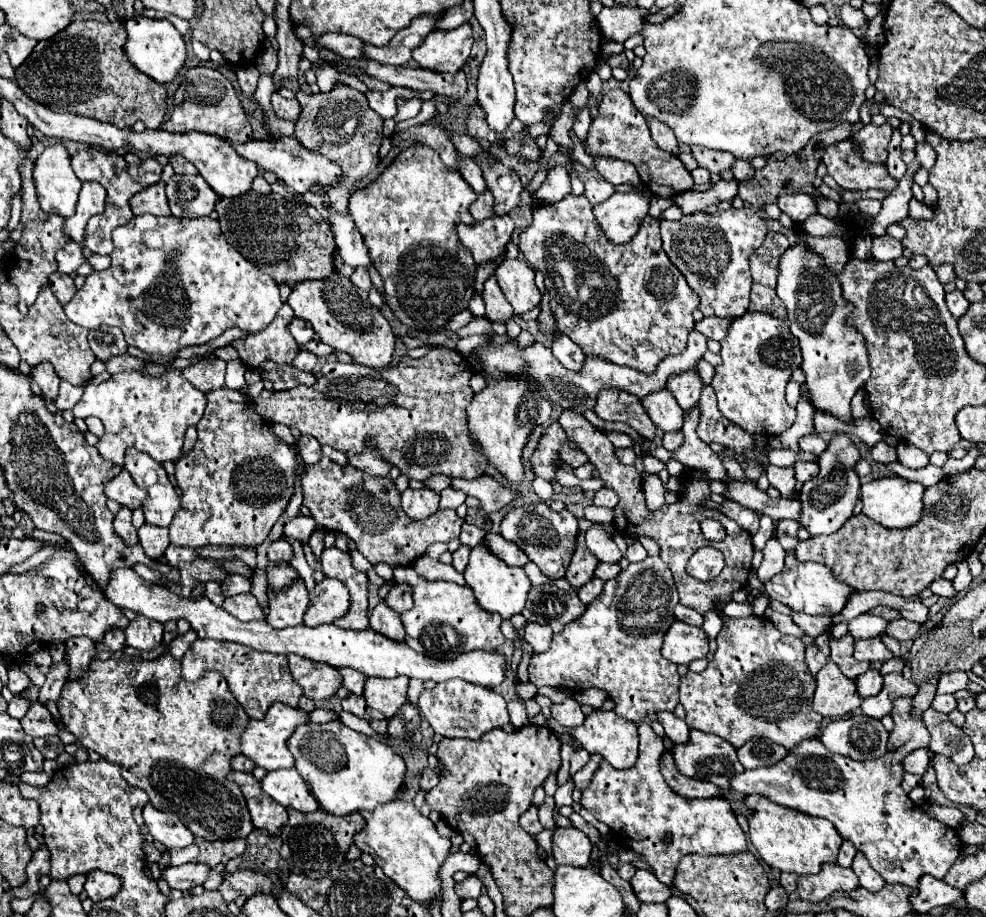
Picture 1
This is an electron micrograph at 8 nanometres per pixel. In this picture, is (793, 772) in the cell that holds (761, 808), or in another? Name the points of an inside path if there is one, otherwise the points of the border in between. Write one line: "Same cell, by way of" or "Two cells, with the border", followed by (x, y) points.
Two cells, with the border (746, 797), (749, 795), (765, 796), (774, 804), (786, 806), (789, 809), (793, 808), (798, 812), (825, 819)

